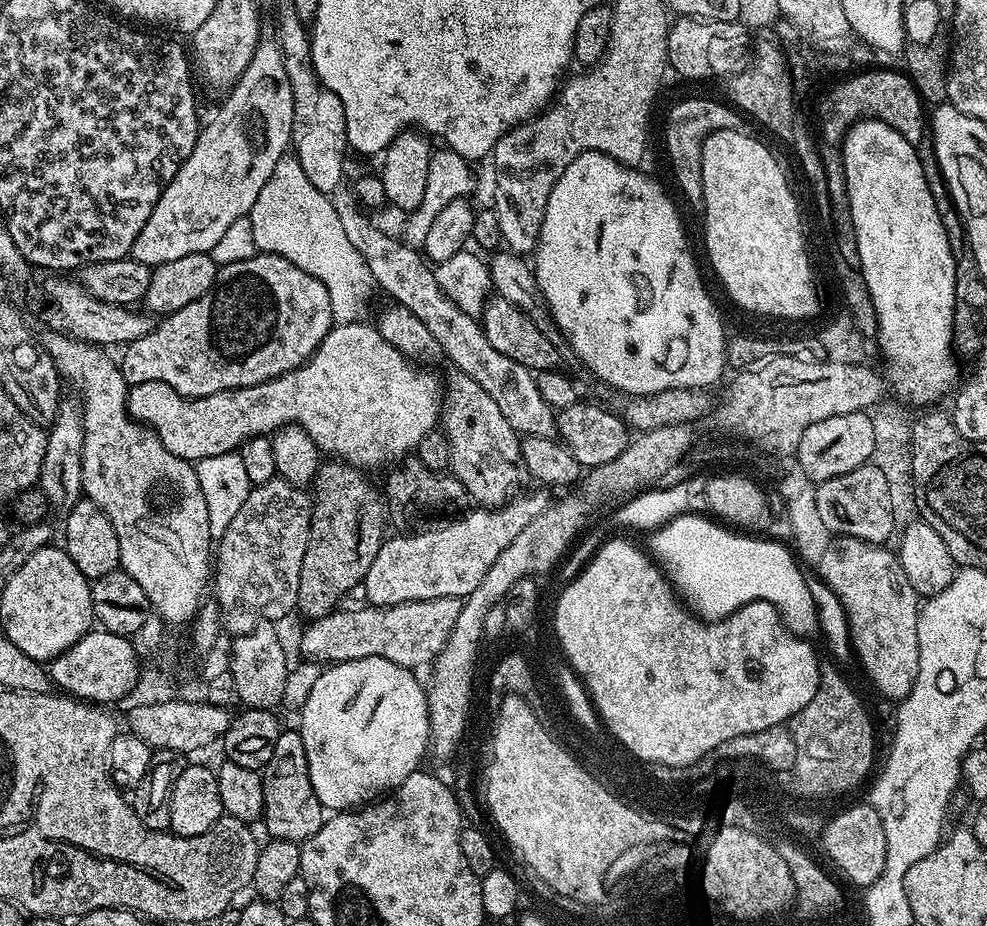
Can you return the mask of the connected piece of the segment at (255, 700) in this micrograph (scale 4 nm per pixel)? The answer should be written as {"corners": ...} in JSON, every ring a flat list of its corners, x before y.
{"corners":[[272,622,257,624,249,632,244,632,231,641,232,653,228,656,226,671,234,678,234,690,238,690,238,701,245,709,272,710,283,698,283,686,286,684,290,661,284,653,284,644,280,641,276,628,277,625]]}

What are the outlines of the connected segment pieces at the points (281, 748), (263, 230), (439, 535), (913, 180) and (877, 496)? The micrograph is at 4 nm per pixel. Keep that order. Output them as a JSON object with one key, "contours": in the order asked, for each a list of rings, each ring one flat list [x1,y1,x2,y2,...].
{"contours":[[[281,731,274,744,273,756,262,769,264,778,264,814,262,825,271,839,286,839,301,845,318,830,322,830,326,810,310,786,310,770,306,766,306,746,302,746,299,731]],[[285,154,278,162,278,166,274,166,274,174,270,174,266,186,262,186,262,194,258,194,254,202,250,213,251,220,252,240,257,244,255,247,259,251,278,254,294,262,298,270,306,270,306,274,318,278,326,286,330,294,333,321,341,324,355,324,367,317,364,315,368,312,368,299,372,296,372,288,374,292,370,266,364,264,362,254,354,248,350,238,346,238,346,230,342,230,342,222,338,222,338,214,329,202,328,196,319,192,310,182,310,178,306,178,295,155]],[[532,492,529,496,520,495,513,495,508,503,500,505,499,508,473,507,457,515,460,516,457,520,452,520,441,528,428,528,425,532,412,532,409,536,389,535,378,550,370,570,366,570,364,575,362,593,364,592,365,598,368,599,365,601,372,606,383,606,430,598,468,596,478,586,478,582,486,578,486,570,494,566,498,554,502,554,502,550,506,550,506,546,510,546,510,542,514,542,514,538,518,538,518,534,522,534,522,530,526,530,526,526,530,526,530,522,544,512,546,499,544,500,542,493]],[[859,120,857,124,852,126,852,129,842,141,842,155,844,158,846,190,850,198,850,214,854,218,854,234,858,238,858,258,860,259,858,276,865,286,872,291,874,306,880,308,880,324,877,326,875,339,879,343,879,355,882,357,882,361,884,360,883,375,886,377,891,391,892,388,896,391,897,397,895,396,895,399,901,405,932,404,935,400,942,399,948,391,951,393,961,379,960,368,956,365,958,356,954,351,952,334,956,256,946,238,946,226,942,226,938,206,934,206,934,194,930,194,930,186,926,186,926,174,922,174,922,162,920,161,917,145,909,142,907,136,898,134,898,130,886,126,886,122,881,120]],[[874,463,858,466,850,470,850,474,838,474,838,478,819,481,816,484,816,500,824,529,838,536,849,536,867,544,884,546,889,543,887,540,891,538,892,531,897,531,886,474,882,474,882,470,878,470]]]}

